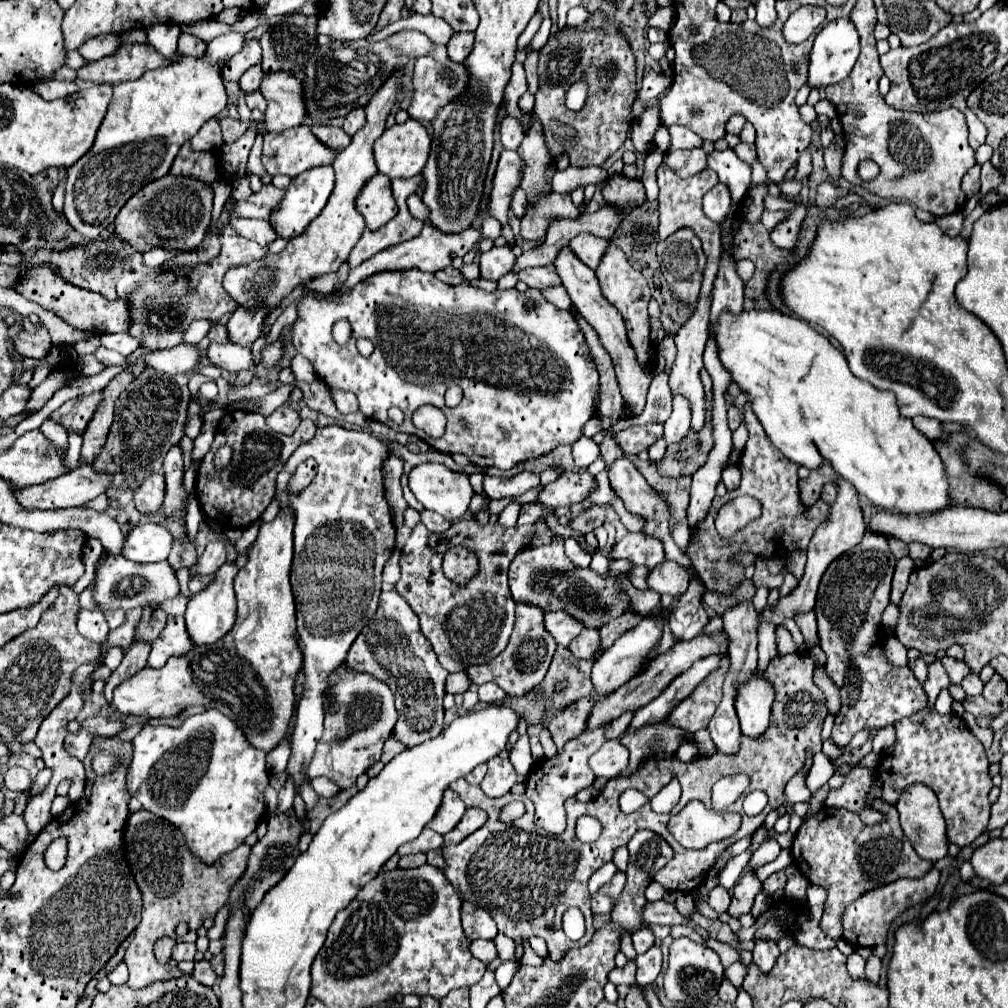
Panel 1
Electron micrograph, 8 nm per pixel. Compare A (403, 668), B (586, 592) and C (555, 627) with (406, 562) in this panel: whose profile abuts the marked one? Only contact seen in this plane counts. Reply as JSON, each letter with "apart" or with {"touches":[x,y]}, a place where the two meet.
{"A":{"touches":[422,631]},"B":{"touches":[507,574]},"C":"apart"}

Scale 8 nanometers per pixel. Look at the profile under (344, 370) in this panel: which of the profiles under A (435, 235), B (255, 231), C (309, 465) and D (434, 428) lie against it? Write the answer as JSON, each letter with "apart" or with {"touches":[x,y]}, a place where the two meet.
{"A":{"touches":[386,270]},"B":"apart","C":"apart","D":{"touches":[422,430]}}

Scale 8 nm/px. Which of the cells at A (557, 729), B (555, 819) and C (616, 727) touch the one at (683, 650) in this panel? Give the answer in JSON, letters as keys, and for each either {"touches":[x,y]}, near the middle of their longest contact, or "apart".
{"A":{"touches":[589,715]},"B":{"touches":[597,727]},"C":{"touches":[621,714]}}

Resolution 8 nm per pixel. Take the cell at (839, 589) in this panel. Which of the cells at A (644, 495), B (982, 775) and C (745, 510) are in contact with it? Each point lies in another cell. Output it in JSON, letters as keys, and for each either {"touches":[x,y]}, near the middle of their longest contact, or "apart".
{"A":"apart","B":{"touches":[911,715]},"C":"apart"}

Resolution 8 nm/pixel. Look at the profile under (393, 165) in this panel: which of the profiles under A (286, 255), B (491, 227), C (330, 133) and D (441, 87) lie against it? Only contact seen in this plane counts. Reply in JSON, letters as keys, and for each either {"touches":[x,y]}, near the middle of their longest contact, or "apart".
{"A":{"touches":[373,151]},"B":"apart","C":"apart","D":{"touches":[416,119]}}

